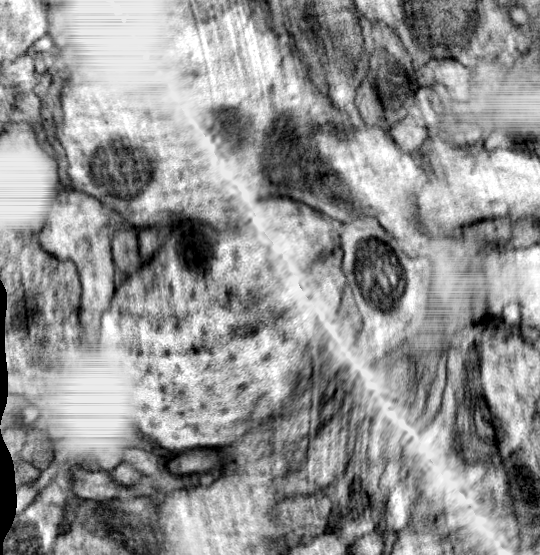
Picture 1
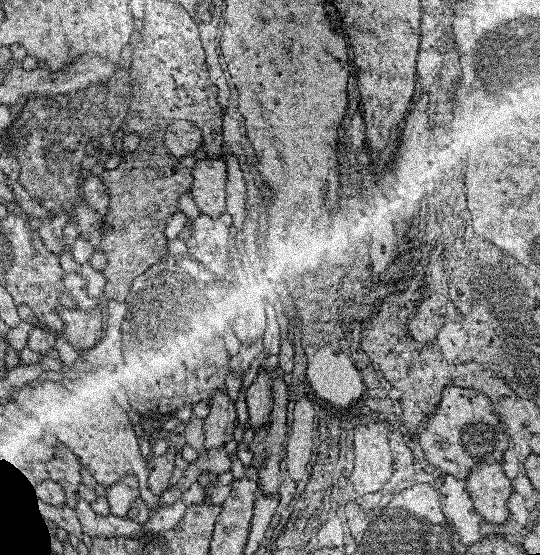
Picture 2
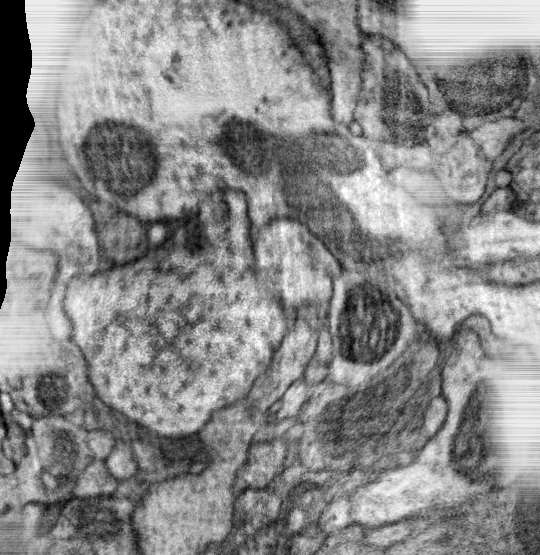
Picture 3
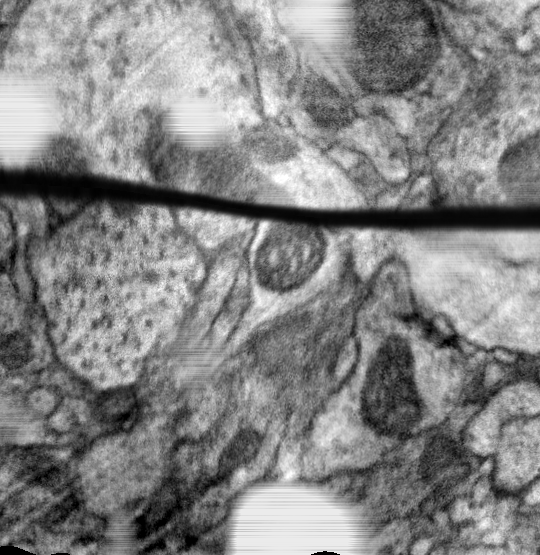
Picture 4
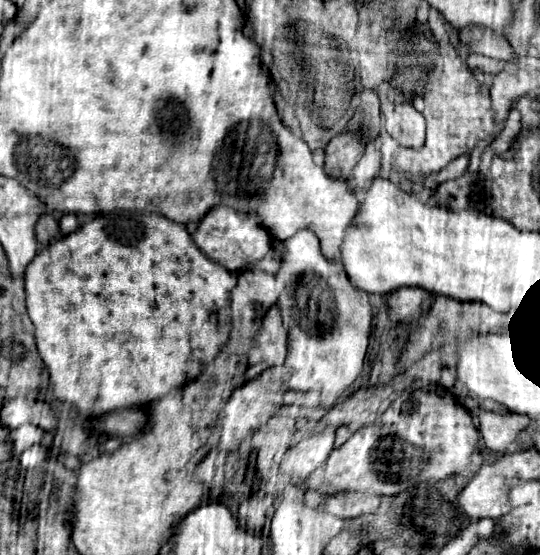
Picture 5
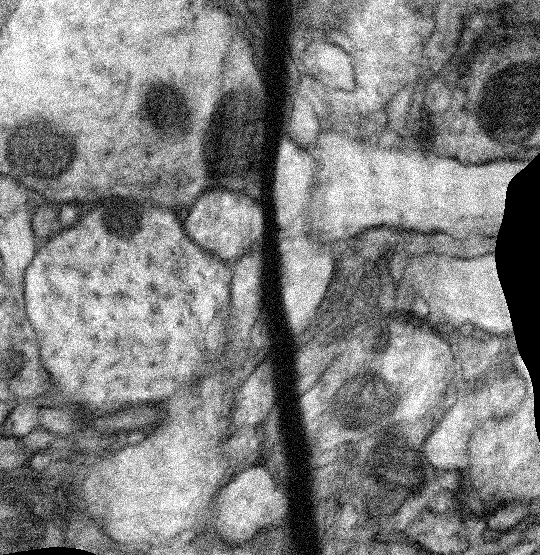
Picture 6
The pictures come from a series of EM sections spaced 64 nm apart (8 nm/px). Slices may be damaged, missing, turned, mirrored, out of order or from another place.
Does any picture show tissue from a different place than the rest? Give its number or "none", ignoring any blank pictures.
2

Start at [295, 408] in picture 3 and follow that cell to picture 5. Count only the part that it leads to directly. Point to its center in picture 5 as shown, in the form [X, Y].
[274, 343]

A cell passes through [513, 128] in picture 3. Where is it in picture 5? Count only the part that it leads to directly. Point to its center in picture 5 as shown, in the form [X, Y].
[404, 123]

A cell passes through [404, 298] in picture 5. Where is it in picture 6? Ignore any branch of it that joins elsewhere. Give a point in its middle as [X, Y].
[375, 243]

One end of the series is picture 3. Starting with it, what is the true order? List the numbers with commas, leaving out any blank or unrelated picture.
3, 4, 1, 6, 5

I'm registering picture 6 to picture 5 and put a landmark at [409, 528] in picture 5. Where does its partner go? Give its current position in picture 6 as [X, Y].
[371, 477]

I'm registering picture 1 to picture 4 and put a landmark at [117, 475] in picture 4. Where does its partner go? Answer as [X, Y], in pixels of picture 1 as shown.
[199, 529]

